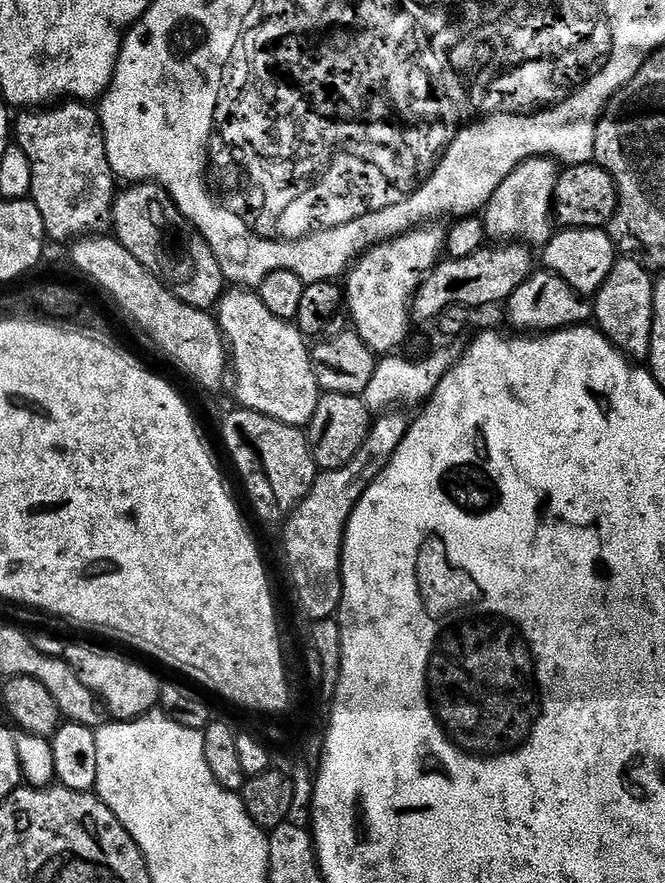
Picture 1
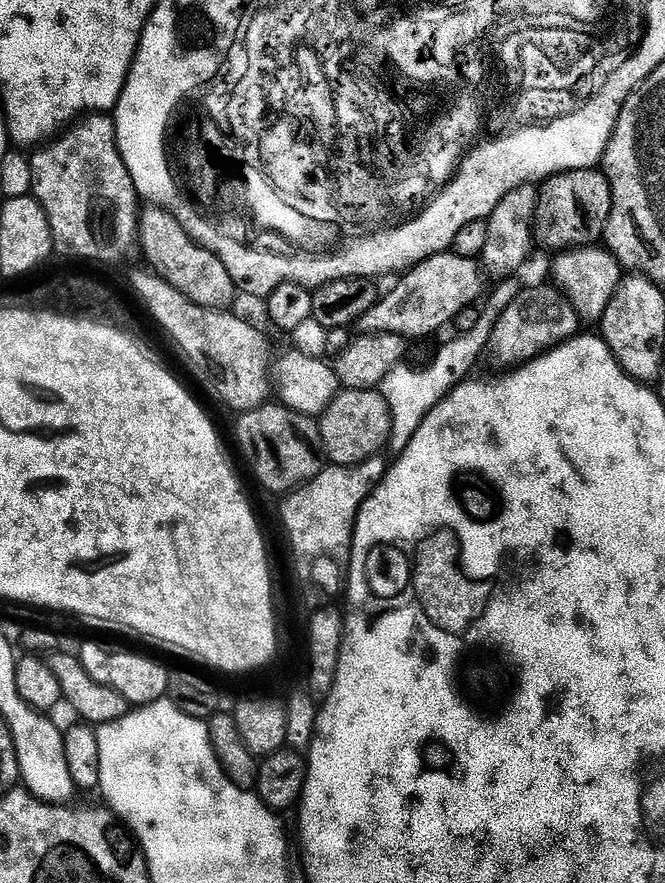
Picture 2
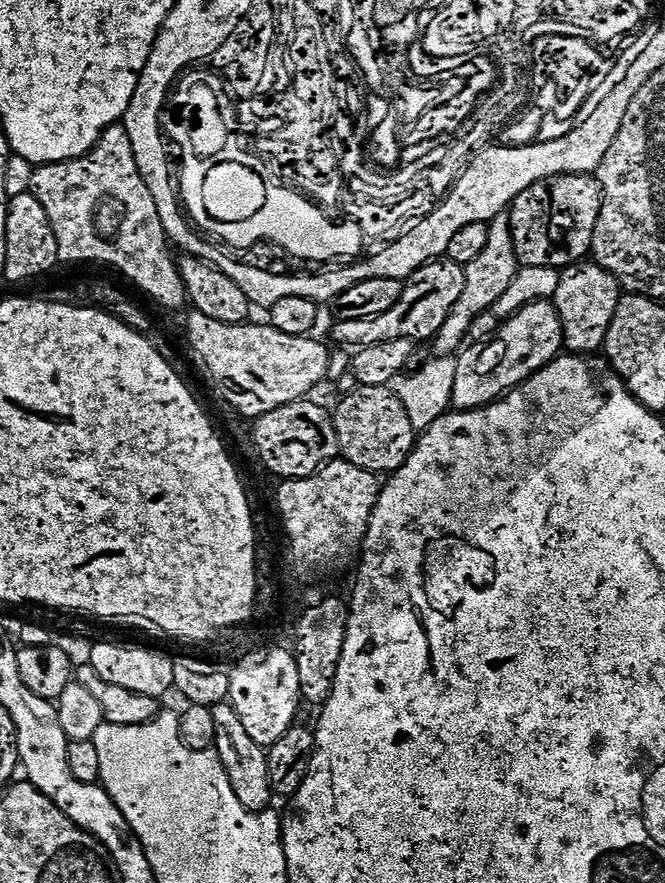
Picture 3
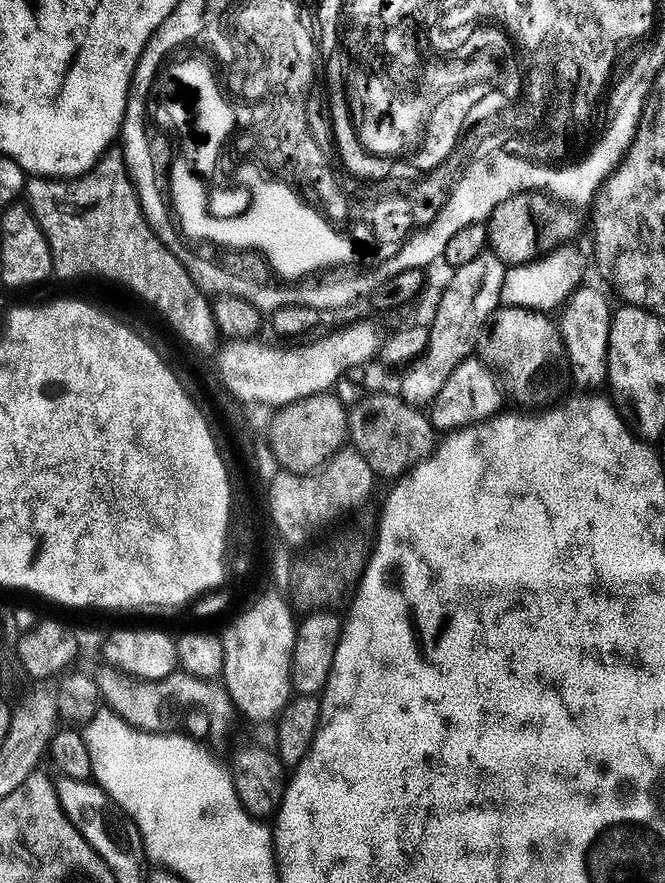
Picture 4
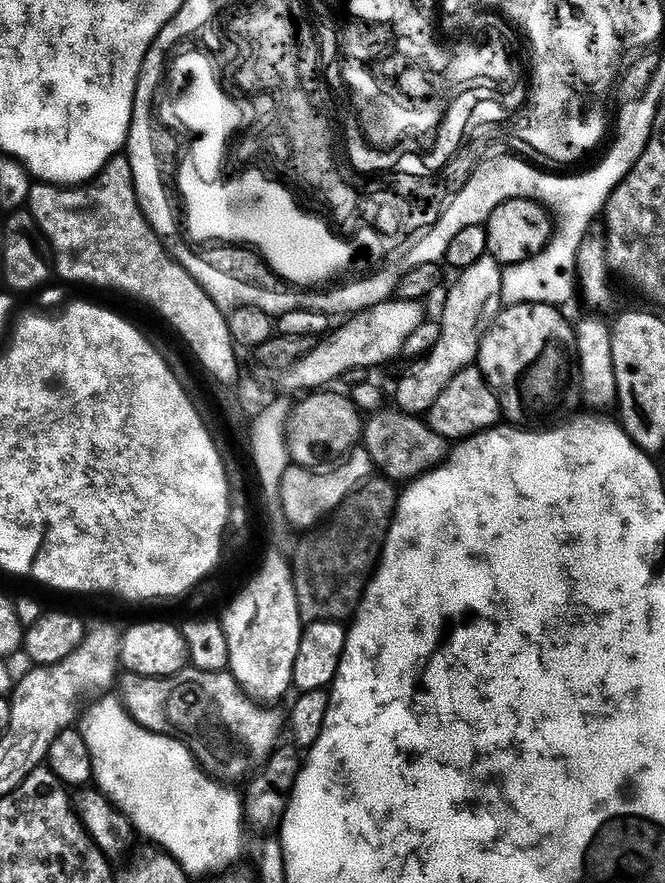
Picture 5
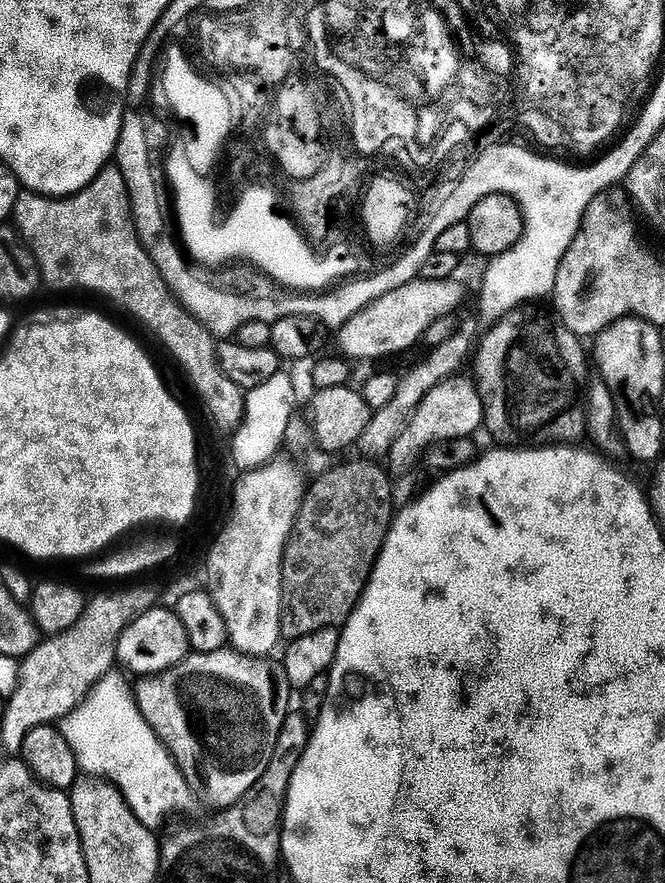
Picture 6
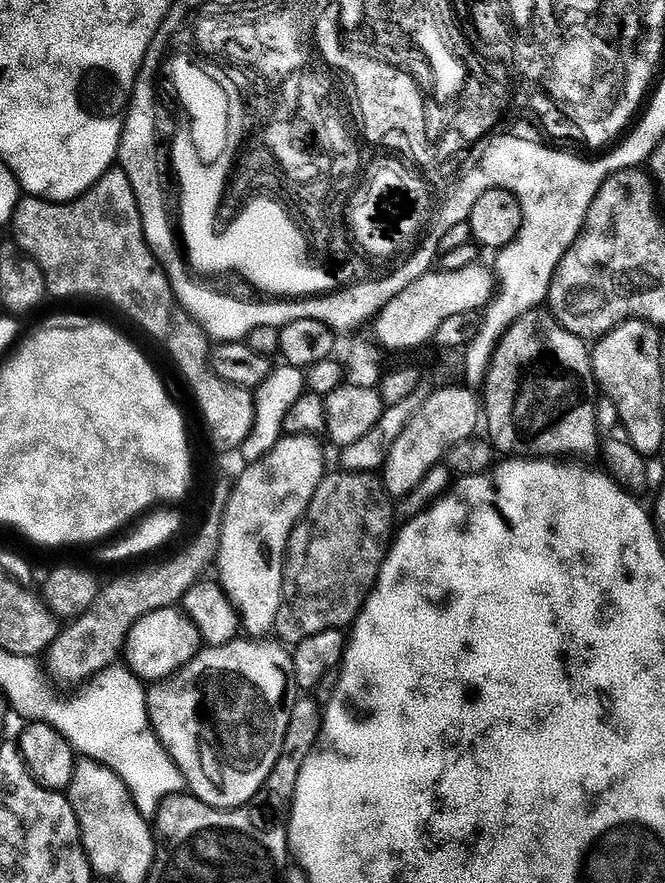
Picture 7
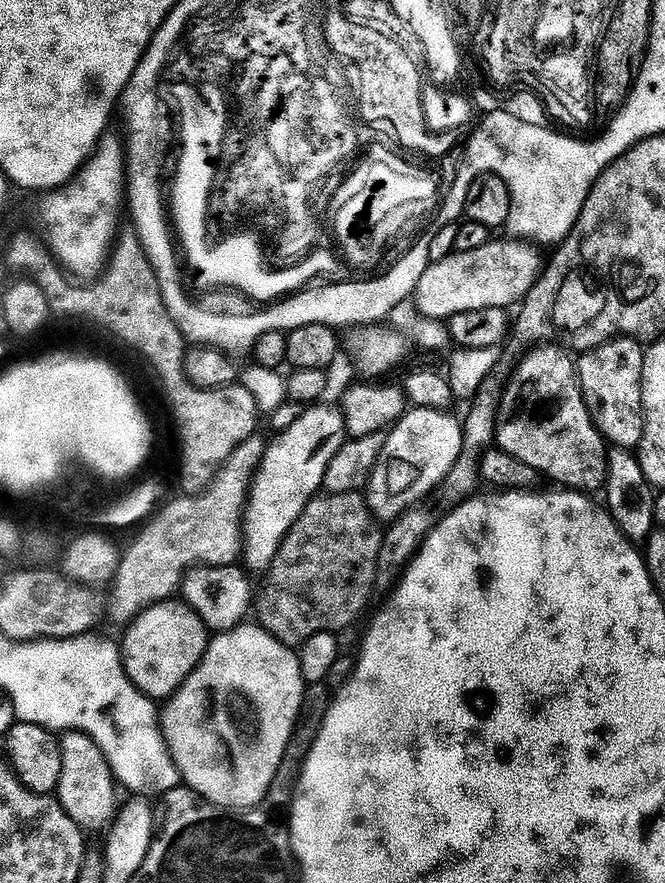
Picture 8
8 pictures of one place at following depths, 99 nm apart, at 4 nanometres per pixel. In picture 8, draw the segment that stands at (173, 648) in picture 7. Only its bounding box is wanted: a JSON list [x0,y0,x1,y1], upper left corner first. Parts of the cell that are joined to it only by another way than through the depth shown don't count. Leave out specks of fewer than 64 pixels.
[122,602,210,702]

